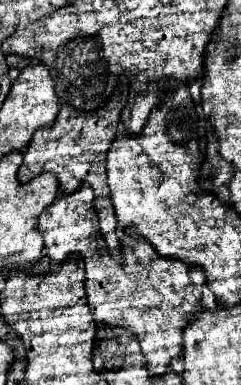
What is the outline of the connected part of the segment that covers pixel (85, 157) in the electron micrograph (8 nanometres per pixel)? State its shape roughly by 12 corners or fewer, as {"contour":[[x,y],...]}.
{"contour":[[127,88],[93,116],[61,108],[37,130],[17,172],[43,172],[63,194],[95,192],[103,240],[121,260],[105,158],[117,136]]}

